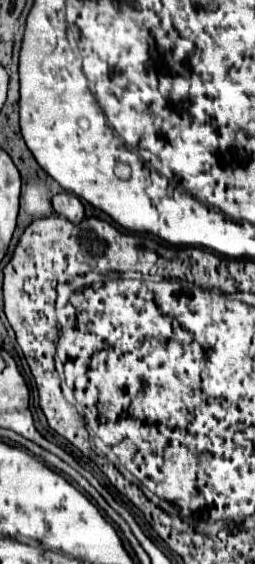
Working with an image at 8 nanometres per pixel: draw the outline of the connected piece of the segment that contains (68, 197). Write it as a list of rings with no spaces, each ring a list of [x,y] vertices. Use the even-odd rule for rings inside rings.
[[[62,192],[62,194],[56,194],[52,198],[52,204],[54,204],[54,210],[56,214],[64,216],[64,218],[70,218],[72,224],[80,224],[82,218],[84,218],[84,206],[80,202],[78,196],[70,194],[70,192]]]

